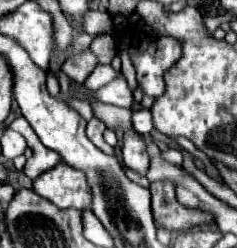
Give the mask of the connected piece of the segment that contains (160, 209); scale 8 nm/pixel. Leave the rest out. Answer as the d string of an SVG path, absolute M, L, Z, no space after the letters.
M168 180L152 182L150 192L152 192L152 210L154 210L156 226L164 226L170 232L174 232L174 230L188 230L188 228L194 228L194 226L210 224L214 220L206 212L184 208L176 200L174 184L168 182Z

